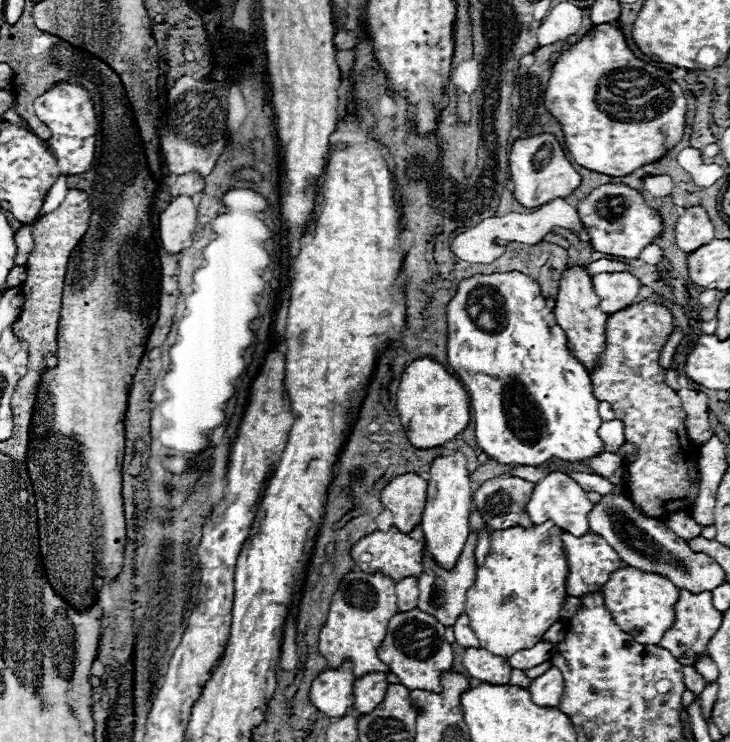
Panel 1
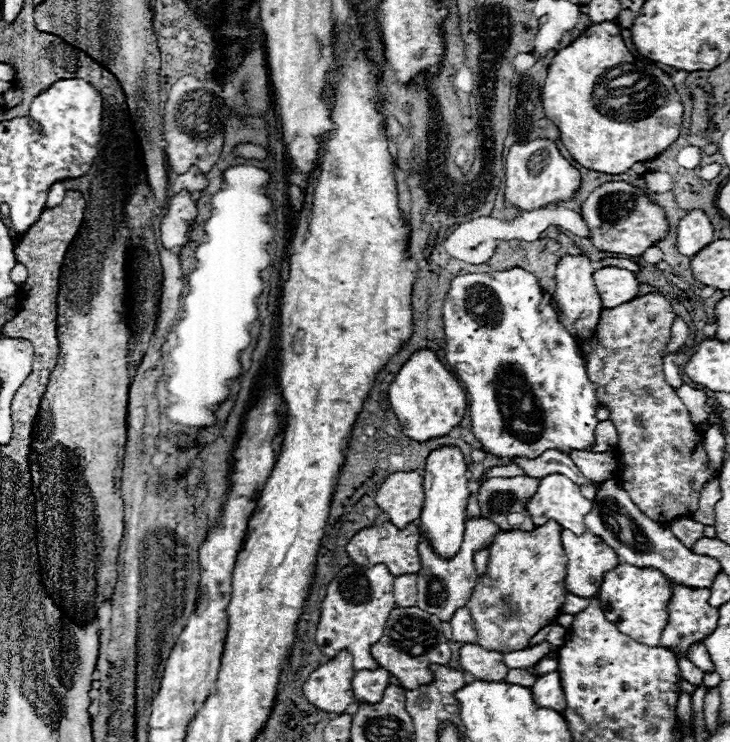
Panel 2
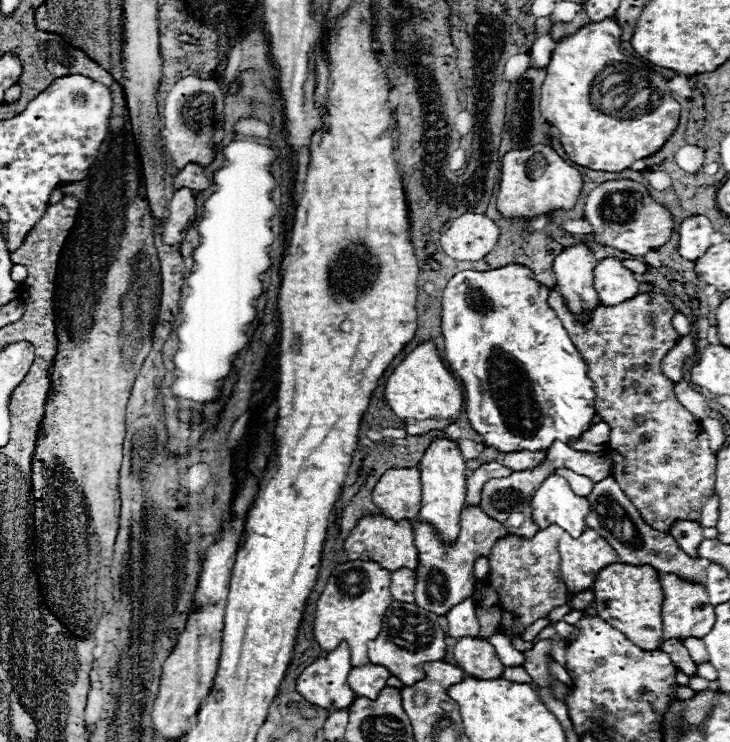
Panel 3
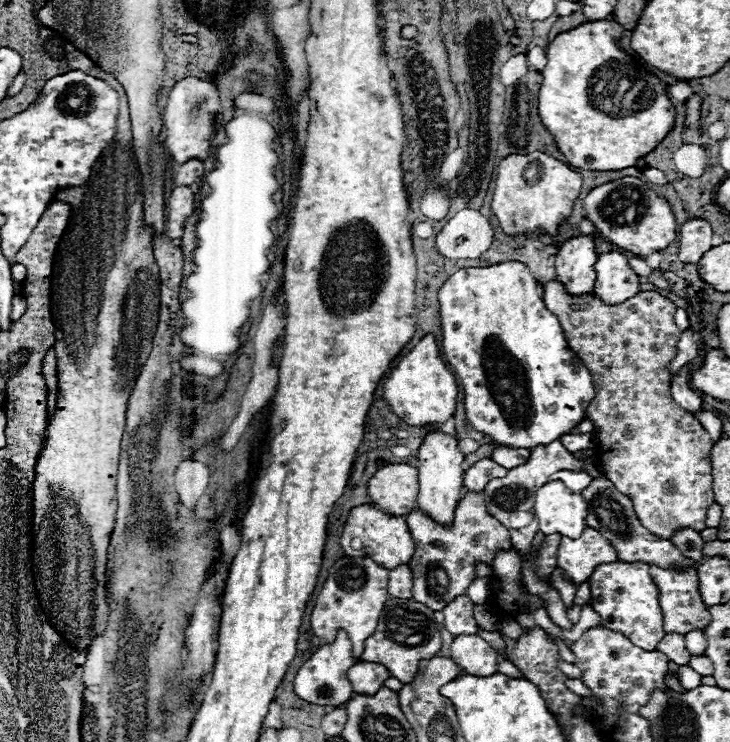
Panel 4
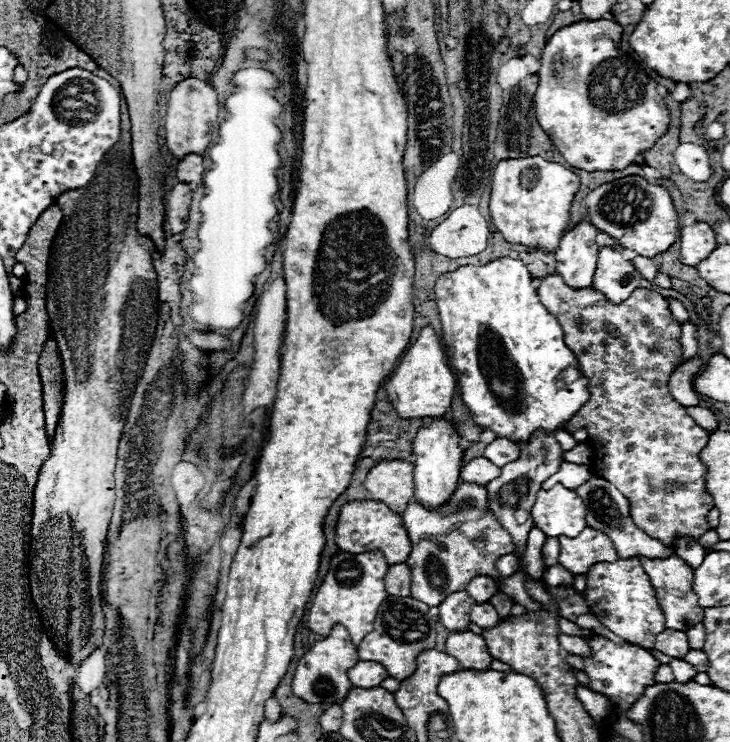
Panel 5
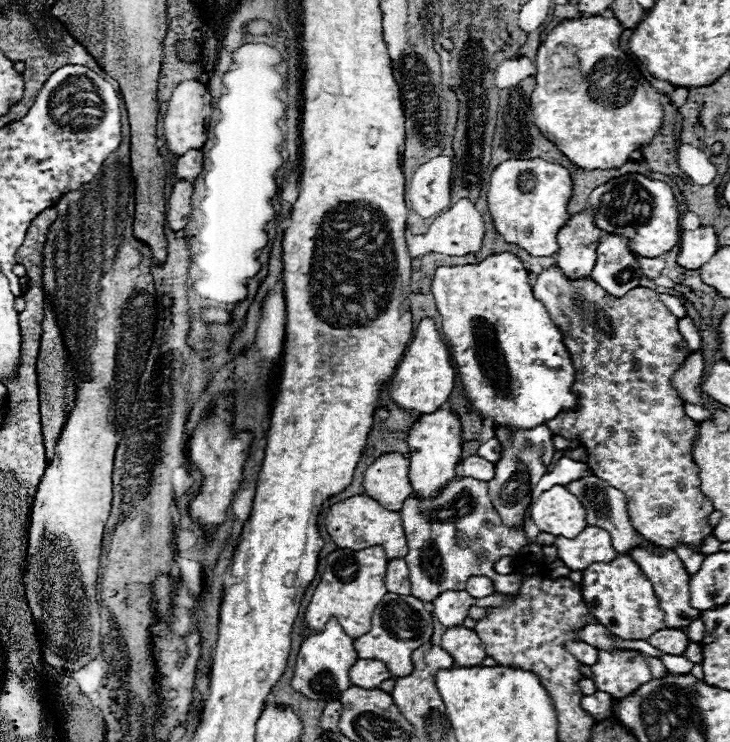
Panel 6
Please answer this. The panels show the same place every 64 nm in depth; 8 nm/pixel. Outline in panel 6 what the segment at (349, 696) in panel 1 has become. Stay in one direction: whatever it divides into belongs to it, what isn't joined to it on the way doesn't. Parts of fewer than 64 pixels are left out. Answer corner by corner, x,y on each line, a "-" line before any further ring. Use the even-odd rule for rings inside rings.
332,616
322,632
314,632
304,638
300,644
300,652
296,658
296,668
292,676
292,688
300,694
304,694
310,700
338,700
340,692
352,686
348,678
350,666
358,660
358,654
354,650
352,638
344,632
344,628
338,624
338,620

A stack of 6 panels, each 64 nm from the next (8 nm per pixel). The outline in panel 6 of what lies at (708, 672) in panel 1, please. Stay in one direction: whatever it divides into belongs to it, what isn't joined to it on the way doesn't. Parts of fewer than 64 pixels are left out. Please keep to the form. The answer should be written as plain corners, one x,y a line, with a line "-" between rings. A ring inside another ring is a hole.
700,618
692,620
688,626
688,638
694,642
700,642
704,638
704,622

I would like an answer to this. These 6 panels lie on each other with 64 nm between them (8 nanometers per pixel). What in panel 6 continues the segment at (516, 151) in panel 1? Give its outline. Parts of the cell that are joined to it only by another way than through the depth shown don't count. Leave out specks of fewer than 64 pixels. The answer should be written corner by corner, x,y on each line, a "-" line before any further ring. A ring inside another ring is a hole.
532,158
498,164
492,172
486,198
494,228
506,242
522,246
532,256
552,256
558,252
558,228
568,220
566,204
570,194
572,178
566,168
542,158

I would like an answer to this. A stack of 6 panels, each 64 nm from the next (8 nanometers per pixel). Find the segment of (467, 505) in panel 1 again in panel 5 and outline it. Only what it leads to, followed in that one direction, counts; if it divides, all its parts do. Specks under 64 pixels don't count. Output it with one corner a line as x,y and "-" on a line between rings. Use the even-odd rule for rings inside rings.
442,416
442,418
432,418
430,424
424,424
414,436
412,456
414,456
414,472
412,472
414,474
414,500
424,504
426,508
438,508
456,490
460,468
462,468
460,434
454,422

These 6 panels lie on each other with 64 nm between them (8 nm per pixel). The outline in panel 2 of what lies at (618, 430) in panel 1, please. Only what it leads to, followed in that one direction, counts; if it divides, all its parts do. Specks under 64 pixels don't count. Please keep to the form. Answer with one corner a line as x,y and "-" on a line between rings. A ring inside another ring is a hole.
602,420
594,430
594,446
590,446
590,452
612,452
616,442
618,436
614,424
610,424
610,420

